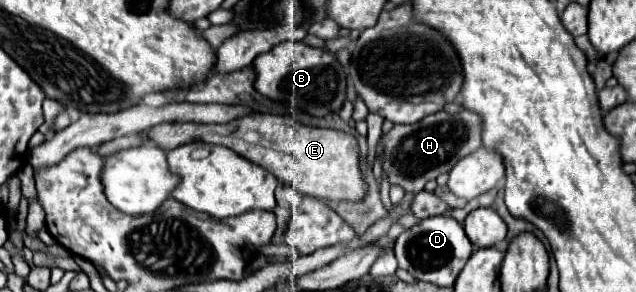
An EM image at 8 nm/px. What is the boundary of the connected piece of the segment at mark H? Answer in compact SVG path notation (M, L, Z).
M440 110L422 118L416 124L394 126L390 134L382 136L382 142L382 168L388 174L390 184L400 184L406 192L422 192L428 180L438 178L442 172L450 172L458 160L482 146L480 116L472 114L470 110L462 110L458 114L448 114Z

